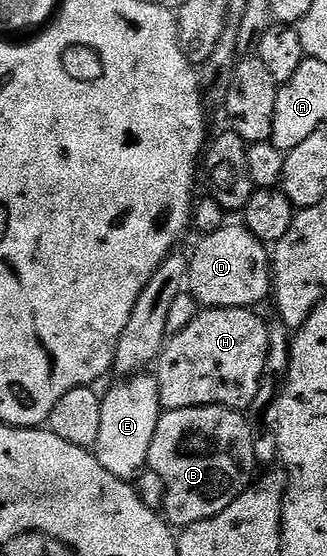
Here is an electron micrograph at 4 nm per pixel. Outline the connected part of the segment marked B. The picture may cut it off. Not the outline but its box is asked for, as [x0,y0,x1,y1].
[148,406,256,528]

